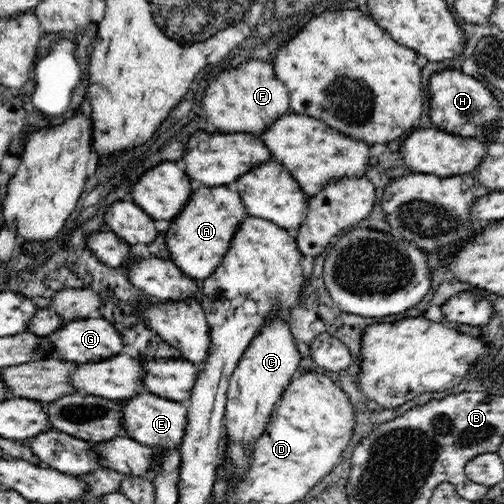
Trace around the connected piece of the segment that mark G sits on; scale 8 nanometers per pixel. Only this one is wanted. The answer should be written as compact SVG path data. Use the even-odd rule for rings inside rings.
M104 317L85 318L67 322L67 325L50 335L52 356L72 363L98 363L120 355L125 347L122 334Z

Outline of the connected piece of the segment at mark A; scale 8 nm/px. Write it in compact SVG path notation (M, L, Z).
M196 185L194 192L181 210L181 213L170 222L170 227L166 232L165 241L169 248L168 258L185 274L200 283L217 270L224 255L229 251L234 235L241 227L241 224L248 217L245 204L240 193L232 186L222 185L219 187L204 187Z

